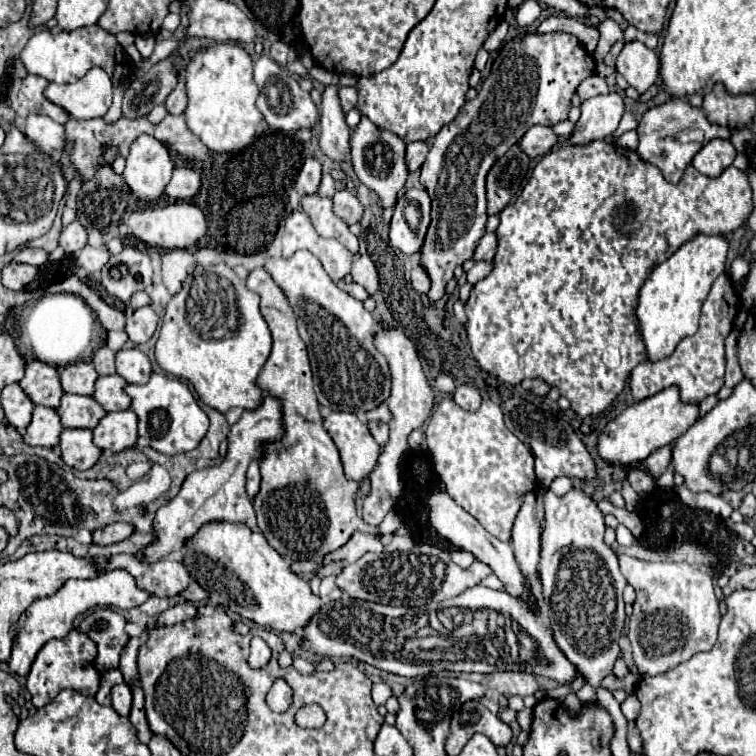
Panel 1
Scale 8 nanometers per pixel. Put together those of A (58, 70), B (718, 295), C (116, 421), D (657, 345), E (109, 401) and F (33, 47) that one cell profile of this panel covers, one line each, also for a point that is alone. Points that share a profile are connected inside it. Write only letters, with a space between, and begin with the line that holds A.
A F
B
C
D
E

